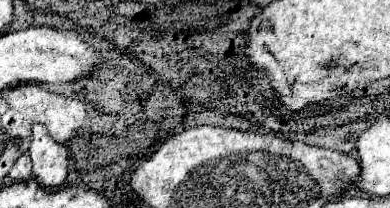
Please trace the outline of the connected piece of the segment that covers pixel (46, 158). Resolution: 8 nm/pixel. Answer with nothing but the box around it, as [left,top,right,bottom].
[29,124,67,188]

